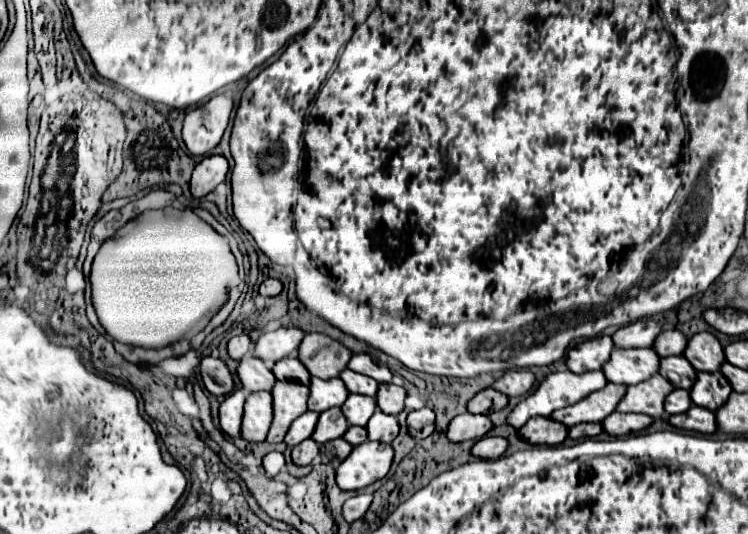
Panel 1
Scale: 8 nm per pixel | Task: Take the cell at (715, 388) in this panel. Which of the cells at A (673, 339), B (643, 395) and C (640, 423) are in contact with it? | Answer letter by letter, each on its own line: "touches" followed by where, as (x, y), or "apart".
A: apart
B: apart
C: apart

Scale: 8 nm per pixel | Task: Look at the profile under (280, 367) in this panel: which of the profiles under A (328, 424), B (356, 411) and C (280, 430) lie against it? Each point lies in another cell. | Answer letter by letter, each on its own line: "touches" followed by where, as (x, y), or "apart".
A: apart
B: apart
C: touches (294, 380)

